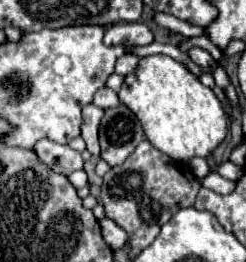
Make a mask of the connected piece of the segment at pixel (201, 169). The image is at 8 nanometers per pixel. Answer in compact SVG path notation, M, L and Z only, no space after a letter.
M200 157L193 158L190 163L188 163L188 169L189 168L197 179L204 178L210 172L207 160Z

